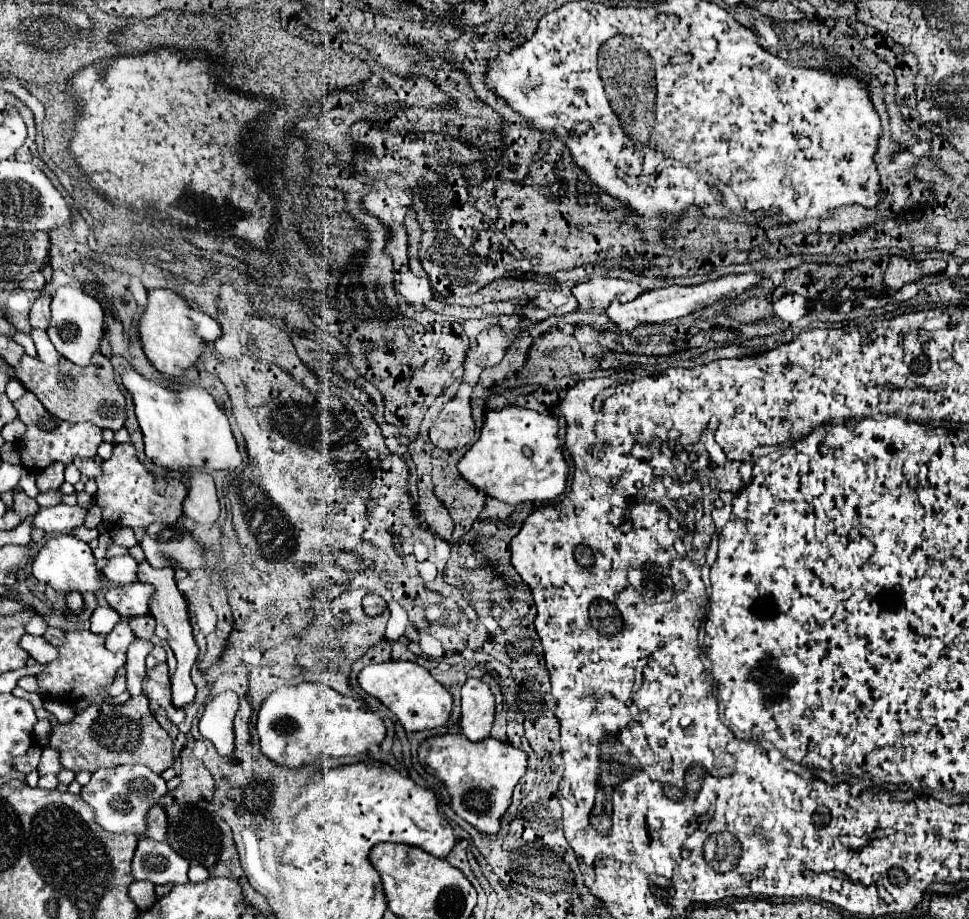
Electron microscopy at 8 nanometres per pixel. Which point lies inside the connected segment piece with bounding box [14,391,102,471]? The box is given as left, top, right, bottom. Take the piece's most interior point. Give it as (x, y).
(48, 439)

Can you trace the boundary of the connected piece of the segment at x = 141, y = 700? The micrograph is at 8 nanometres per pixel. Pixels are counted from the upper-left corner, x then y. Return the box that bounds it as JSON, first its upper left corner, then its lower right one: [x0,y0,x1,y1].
[50,695,174,773]

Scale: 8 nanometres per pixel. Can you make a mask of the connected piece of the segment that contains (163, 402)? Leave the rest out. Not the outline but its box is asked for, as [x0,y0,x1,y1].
[120,369,242,471]

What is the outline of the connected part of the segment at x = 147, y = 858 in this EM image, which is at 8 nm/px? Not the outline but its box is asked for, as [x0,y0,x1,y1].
[132,837,188,885]

